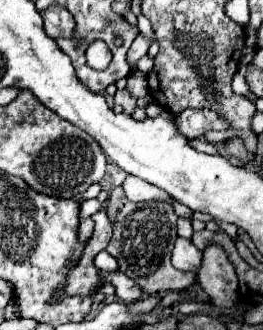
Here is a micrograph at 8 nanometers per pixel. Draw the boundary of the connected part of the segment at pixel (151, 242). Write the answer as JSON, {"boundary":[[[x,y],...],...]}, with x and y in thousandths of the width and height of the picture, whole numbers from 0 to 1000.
{"boundary":[[[433,570],[411,600],[403,642],[426,673],[426,727],[411,764],[441,782],[456,818],[494,836],[555,891],[616,891],[631,879],[707,879],[745,855],[722,824],[677,824],[646,794],[662,752],[677,655],[624,612],[494,612],[464,570]]]}

